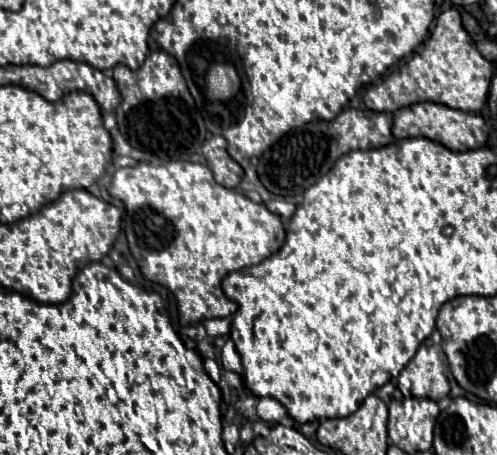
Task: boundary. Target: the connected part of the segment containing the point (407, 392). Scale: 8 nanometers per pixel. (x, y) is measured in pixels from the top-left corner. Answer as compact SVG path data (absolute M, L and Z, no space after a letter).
M431 339L423 341L417 349L415 357L409 361L409 365L403 369L397 378L397 388L405 398L416 397L439 401L441 397L447 397L450 393L449 379L445 375L448 370L446 355L440 345L434 344Z

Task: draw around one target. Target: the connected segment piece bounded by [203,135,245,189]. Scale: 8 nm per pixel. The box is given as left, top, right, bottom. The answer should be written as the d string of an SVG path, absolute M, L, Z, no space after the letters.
M215 135L203 143L203 157L207 161L207 167L213 171L215 181L223 187L235 189L245 173L241 165L229 157L225 147L227 147L227 141L221 135Z

